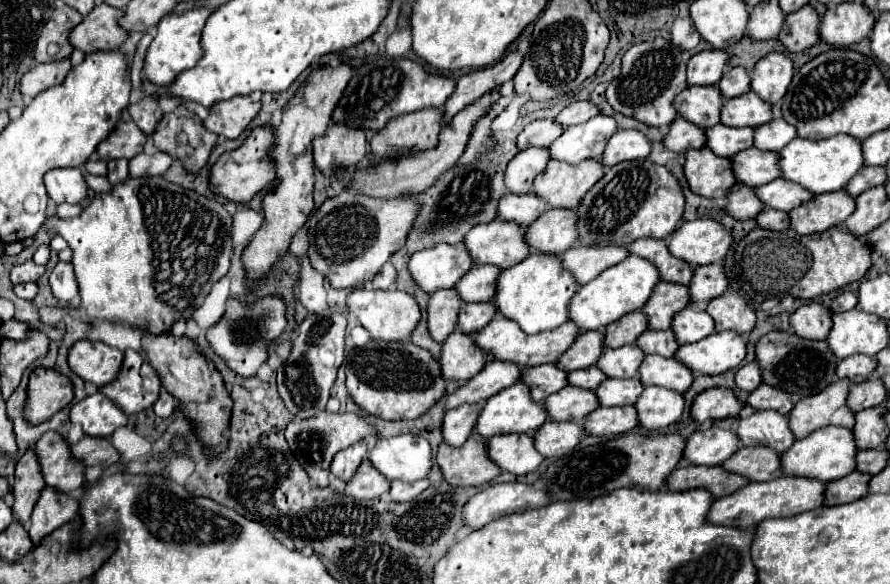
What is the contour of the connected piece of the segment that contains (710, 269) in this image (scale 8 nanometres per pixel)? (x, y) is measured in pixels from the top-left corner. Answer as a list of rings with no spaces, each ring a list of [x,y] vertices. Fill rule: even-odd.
[[[722,263],[696,267],[692,281],[688,285],[690,303],[710,301],[710,299],[722,295],[726,289],[728,289],[728,281],[726,281],[726,275],[722,271]]]

